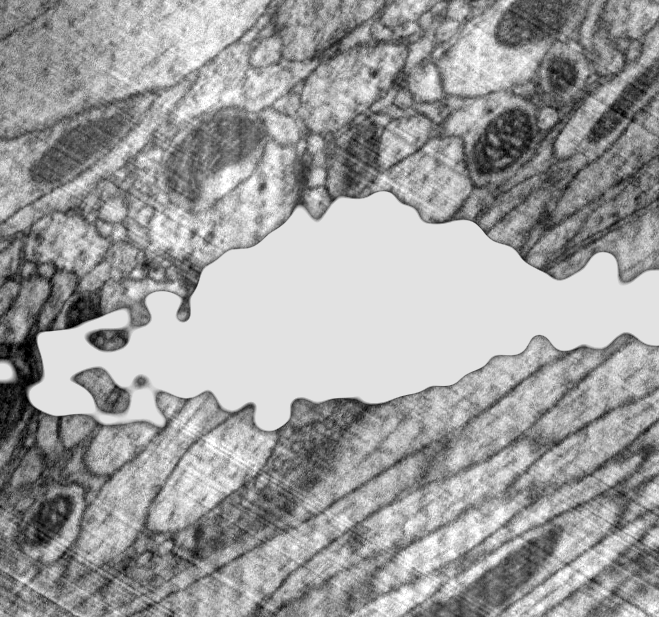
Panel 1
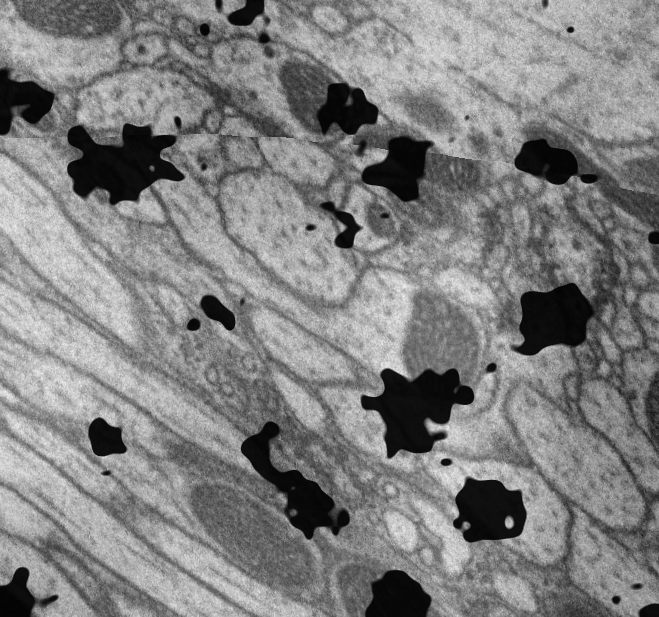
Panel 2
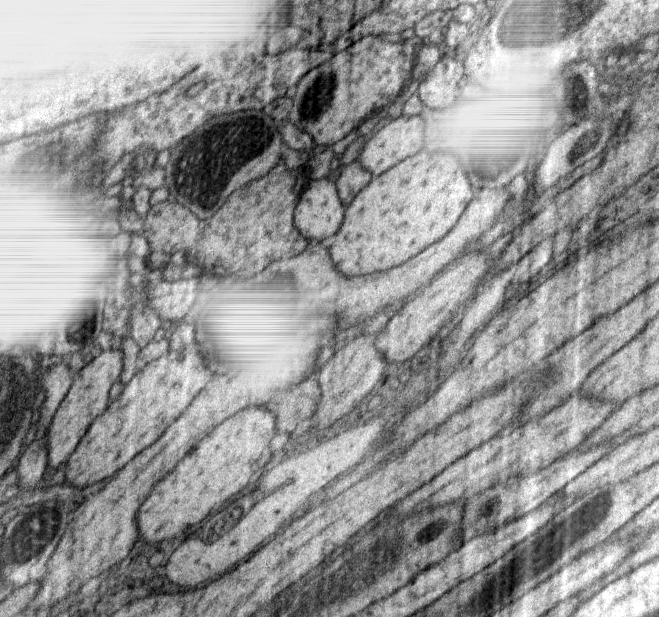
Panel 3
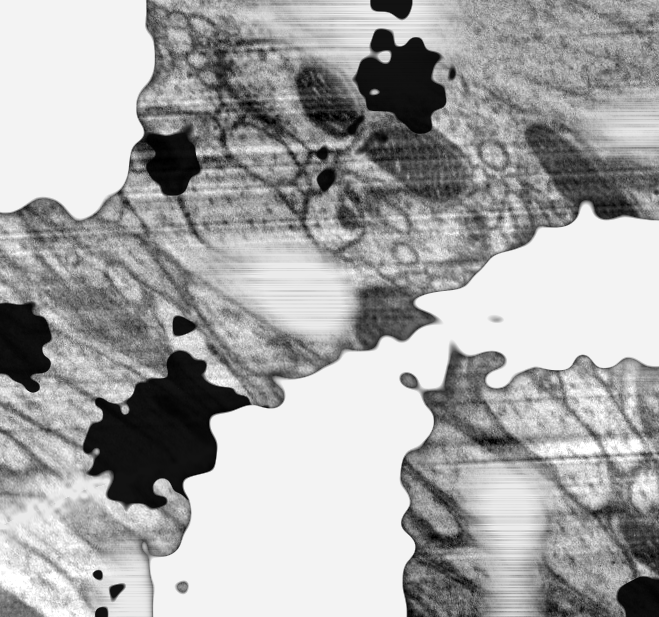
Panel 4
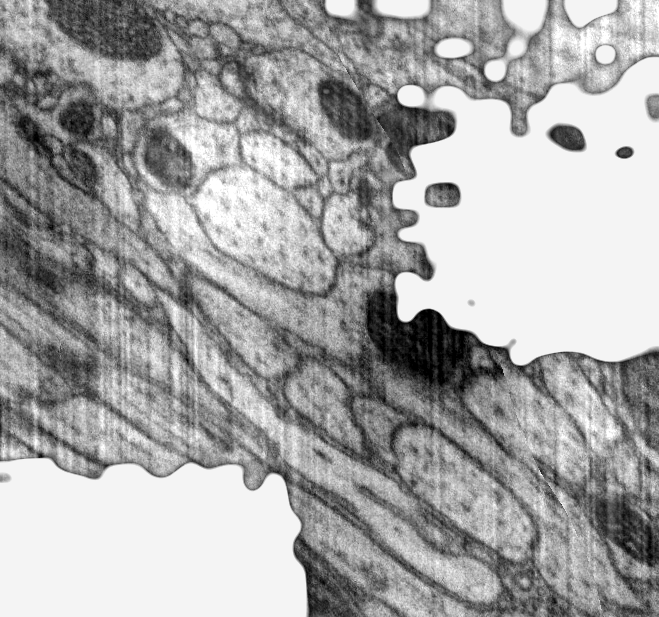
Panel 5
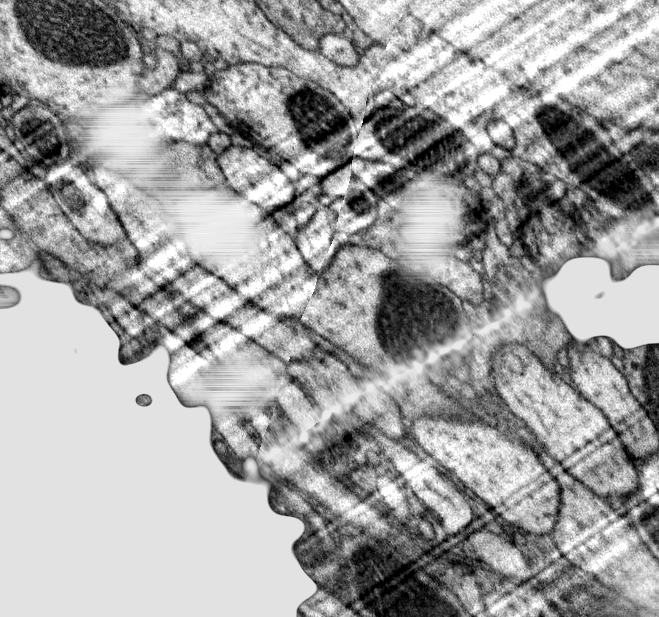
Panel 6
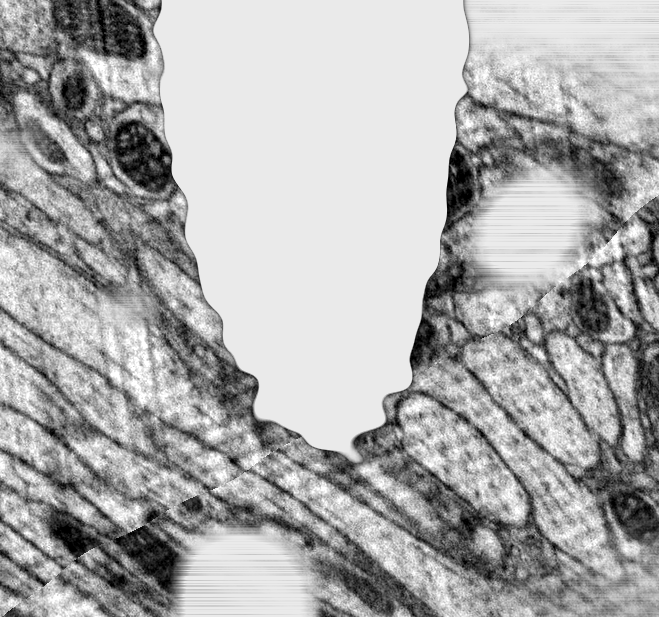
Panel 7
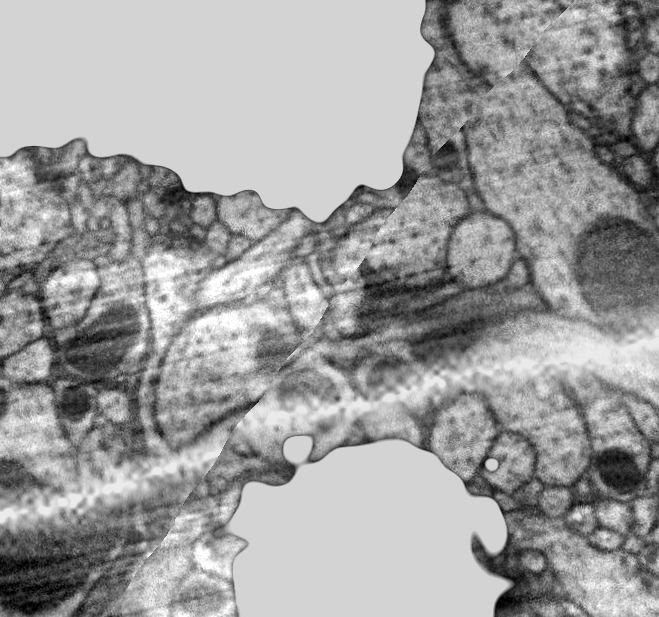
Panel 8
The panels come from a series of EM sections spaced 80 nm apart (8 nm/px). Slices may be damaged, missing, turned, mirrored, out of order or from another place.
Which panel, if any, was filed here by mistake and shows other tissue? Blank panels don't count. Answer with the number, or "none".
8

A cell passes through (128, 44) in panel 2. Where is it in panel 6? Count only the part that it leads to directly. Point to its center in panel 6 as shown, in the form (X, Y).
(157, 81)

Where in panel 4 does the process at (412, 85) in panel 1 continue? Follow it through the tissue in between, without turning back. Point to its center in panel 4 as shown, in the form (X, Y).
(183, 91)

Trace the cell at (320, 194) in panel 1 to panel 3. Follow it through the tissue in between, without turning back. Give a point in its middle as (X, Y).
(318, 213)

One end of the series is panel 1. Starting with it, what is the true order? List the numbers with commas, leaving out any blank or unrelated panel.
1, 7, 3, 5, 4, 6, 2

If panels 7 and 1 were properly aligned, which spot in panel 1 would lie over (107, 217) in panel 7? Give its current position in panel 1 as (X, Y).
(534, 206)

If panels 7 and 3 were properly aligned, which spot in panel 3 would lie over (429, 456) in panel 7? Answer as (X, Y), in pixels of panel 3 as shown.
(246, 467)

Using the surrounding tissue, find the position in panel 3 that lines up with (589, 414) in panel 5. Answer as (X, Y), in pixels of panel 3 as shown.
(63, 427)

